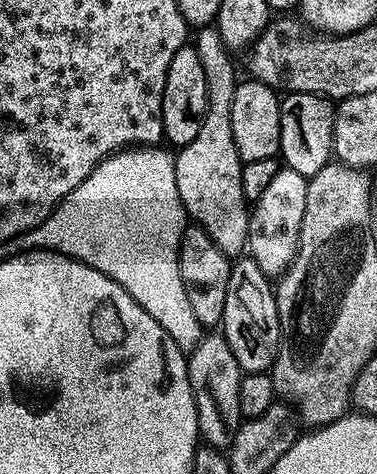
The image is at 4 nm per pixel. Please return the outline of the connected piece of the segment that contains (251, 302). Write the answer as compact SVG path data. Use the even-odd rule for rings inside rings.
M250 256L236 259L231 265L229 294L225 298L225 314L221 335L233 350L233 358L244 373L267 372L279 353L279 315L272 281Z

